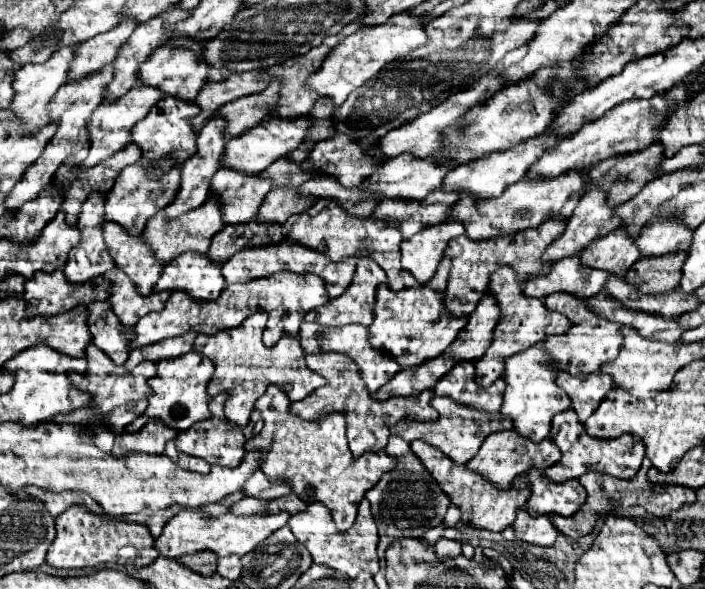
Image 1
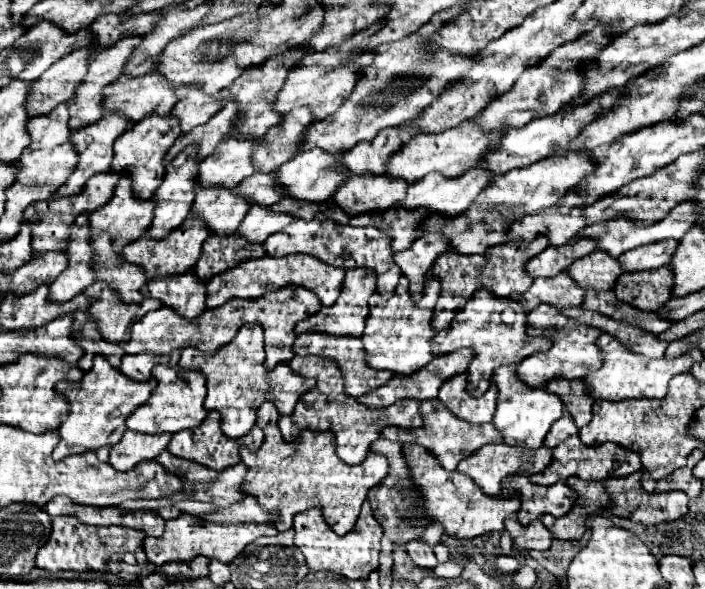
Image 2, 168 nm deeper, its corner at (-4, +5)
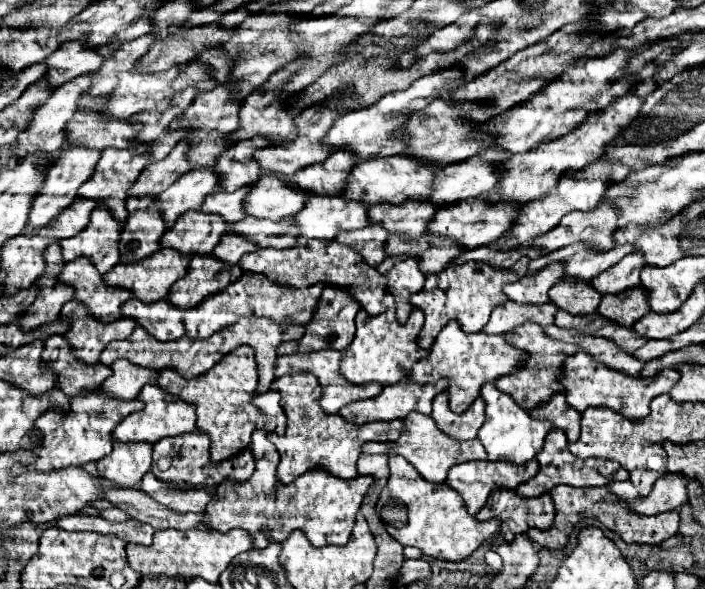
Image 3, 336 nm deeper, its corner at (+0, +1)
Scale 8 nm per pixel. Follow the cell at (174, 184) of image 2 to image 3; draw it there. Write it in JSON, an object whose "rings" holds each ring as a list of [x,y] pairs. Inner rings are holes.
{"rings":[[[129,197],[127,209],[129,217],[121,235],[119,249],[121,261],[133,263],[159,251],[159,241],[167,229],[161,213],[155,209],[153,197]]]}

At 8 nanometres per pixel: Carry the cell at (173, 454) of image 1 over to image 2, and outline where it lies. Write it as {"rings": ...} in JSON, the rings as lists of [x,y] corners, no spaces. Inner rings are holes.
{"rings":[[[163,451],[155,461],[163,465],[169,475],[177,475],[183,479],[183,493],[187,493],[195,501],[213,503],[215,507],[229,507],[239,499],[245,499],[245,493],[239,493],[239,481],[243,481],[243,463],[237,463],[223,473],[215,473],[211,469],[203,469],[193,461],[183,461],[179,457],[171,457],[171,453]]]}

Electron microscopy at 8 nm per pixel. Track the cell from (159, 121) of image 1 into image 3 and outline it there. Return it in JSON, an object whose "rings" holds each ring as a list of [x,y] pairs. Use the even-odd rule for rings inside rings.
{"rings":[[[135,143],[127,149],[103,149],[101,159],[95,167],[95,173],[93,173],[91,181],[81,185],[79,197],[91,197],[91,199],[97,199],[99,203],[105,203],[119,221],[125,221],[127,219],[127,207],[125,207],[127,189],[131,189],[131,185],[135,185],[141,171],[149,165],[149,161],[151,161],[149,143]]]}

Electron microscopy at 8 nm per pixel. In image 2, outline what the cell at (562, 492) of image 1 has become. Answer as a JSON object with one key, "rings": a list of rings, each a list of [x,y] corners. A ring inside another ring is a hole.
{"rings":[[[513,475],[509,479],[509,489],[521,499],[521,509],[517,511],[517,521],[521,525],[529,525],[531,521],[547,513],[553,517],[563,517],[565,513],[569,513],[571,505],[575,505],[575,493],[571,493],[565,483],[539,487],[531,485],[527,477]]]}

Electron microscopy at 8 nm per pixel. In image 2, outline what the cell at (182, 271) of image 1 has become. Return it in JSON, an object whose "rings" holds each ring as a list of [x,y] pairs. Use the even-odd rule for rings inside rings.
{"rings":[[[193,271],[183,277],[159,277],[159,281],[149,281],[141,289],[143,297],[159,299],[189,321],[205,311],[205,291],[205,281],[199,281]]]}

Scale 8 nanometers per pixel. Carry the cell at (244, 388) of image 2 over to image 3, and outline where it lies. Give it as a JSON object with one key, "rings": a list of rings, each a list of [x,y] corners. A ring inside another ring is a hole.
{"rings":[[[239,345],[239,349],[227,353],[223,361],[219,361],[213,369],[203,373],[201,377],[193,377],[187,381],[179,377],[175,369],[163,369],[159,377],[159,385],[163,381],[163,389],[167,393],[179,395],[183,401],[197,405],[197,427],[211,437],[211,459],[223,461],[239,451],[243,451],[251,443],[253,429],[275,431],[283,435],[287,425],[287,415],[283,415],[281,397],[277,391],[255,393],[257,387],[257,364],[255,349],[249,345]]]}

